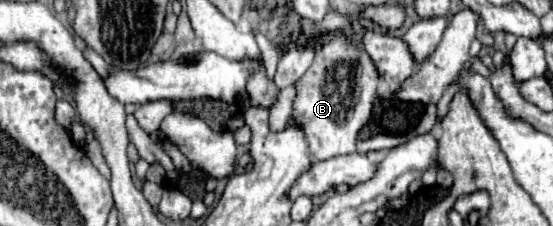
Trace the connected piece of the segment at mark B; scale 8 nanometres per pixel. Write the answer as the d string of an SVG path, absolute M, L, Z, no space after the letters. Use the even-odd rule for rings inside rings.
M338 34L316 52L310 70L296 80L292 110L292 118L304 126L314 160L356 152L356 136L372 116L378 82L380 74L366 54L364 44L354 34Z

